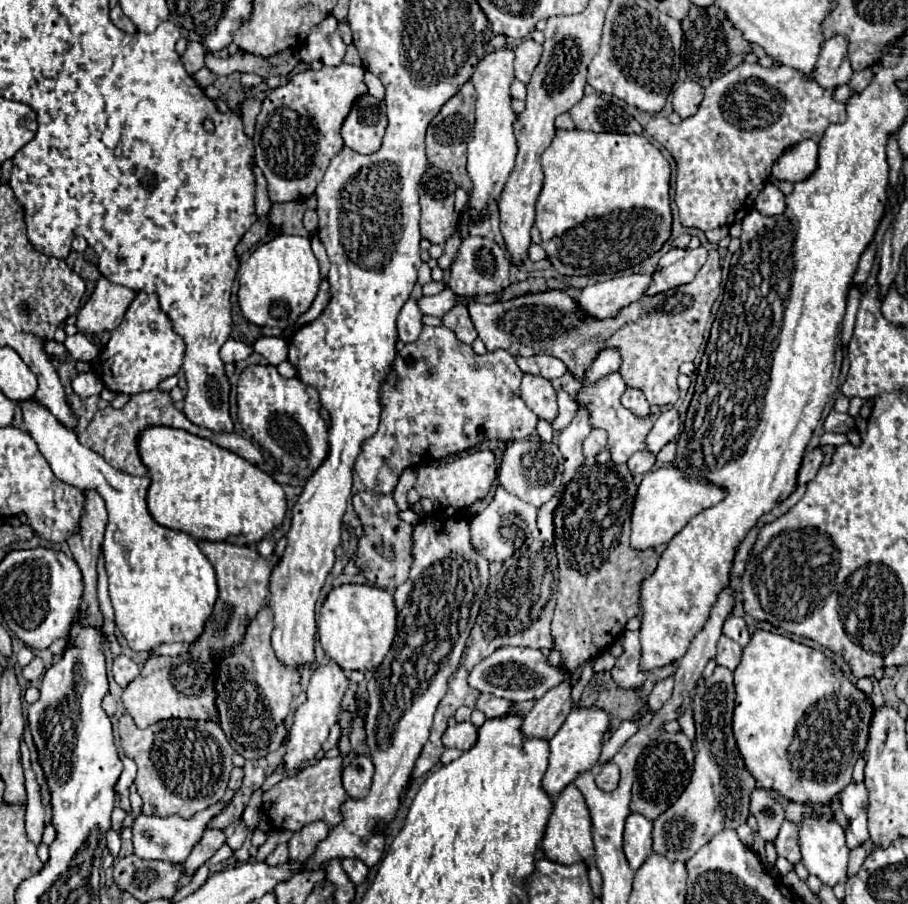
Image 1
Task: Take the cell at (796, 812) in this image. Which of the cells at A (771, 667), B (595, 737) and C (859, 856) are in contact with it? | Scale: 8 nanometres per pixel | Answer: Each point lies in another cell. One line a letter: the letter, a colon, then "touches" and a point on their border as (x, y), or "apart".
A: touches (801, 802)
B: apart
C: touches (847, 863)

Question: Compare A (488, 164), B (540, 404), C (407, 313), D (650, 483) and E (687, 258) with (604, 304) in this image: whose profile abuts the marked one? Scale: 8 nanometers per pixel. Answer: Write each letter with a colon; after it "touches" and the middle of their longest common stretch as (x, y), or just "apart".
A: apart
B: apart
C: apart
D: apart
E: touches (650, 285)

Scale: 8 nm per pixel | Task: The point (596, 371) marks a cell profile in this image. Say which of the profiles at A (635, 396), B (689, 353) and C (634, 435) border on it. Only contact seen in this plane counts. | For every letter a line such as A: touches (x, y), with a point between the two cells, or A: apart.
A: apart
B: touches (598, 355)
C: touches (601, 376)

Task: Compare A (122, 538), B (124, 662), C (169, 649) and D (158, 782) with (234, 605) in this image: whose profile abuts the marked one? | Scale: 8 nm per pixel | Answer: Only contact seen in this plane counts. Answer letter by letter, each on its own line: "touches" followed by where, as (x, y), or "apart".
A: touches (217, 588)
B: touches (134, 677)
C: touches (168, 655)
D: touches (166, 719)

